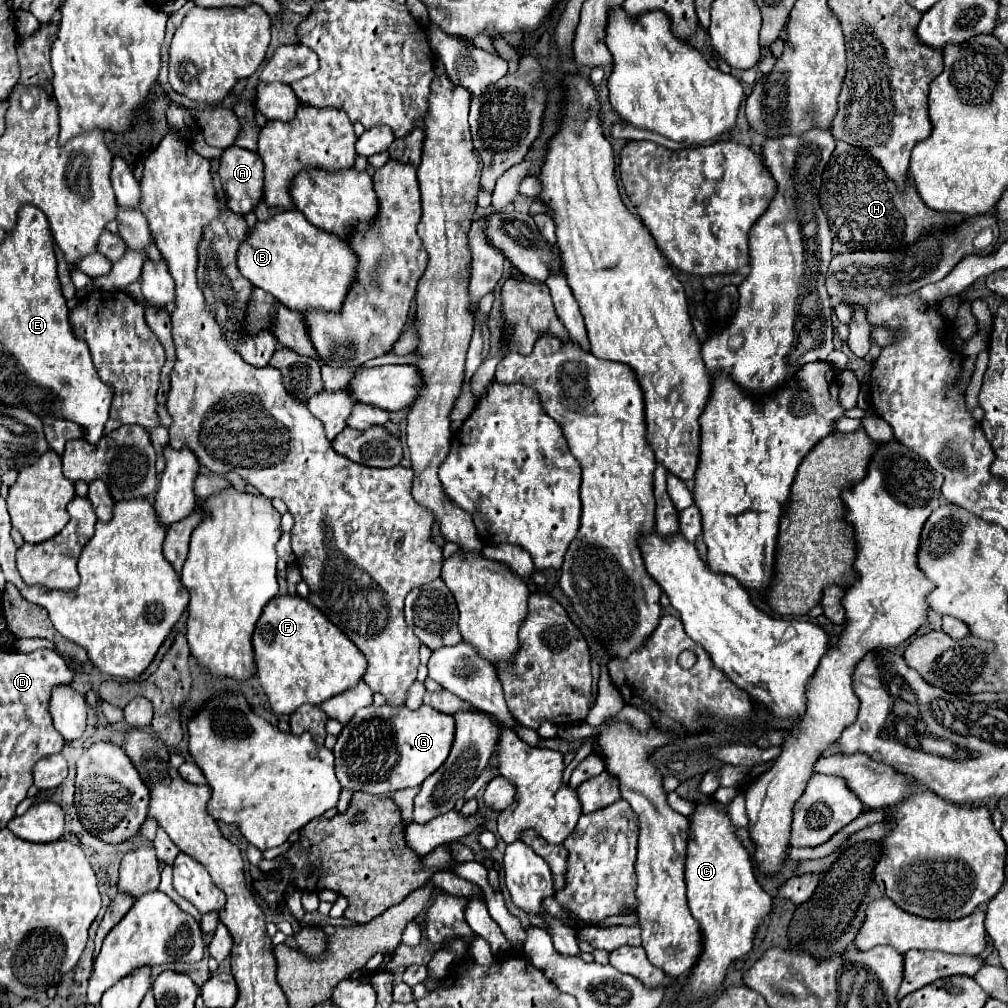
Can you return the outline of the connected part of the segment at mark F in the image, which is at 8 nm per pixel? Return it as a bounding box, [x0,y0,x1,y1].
[251,594,365,714]

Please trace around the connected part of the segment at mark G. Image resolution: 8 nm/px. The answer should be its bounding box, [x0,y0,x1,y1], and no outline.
[335,704,455,796]

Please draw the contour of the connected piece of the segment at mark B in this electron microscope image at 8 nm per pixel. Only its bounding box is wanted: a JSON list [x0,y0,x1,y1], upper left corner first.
[237,210,357,312]

